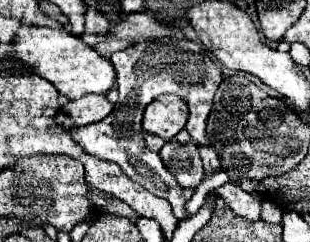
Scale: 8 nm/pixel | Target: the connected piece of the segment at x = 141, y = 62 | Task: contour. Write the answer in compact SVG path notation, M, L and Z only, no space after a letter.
M189 39L143 41L137 43L135 47L113 53L111 63L115 67L119 83L119 101L113 113L89 127L71 129L71 135L87 153L117 163L131 181L143 185L149 193L157 197L165 197L171 203L175 217L183 221L187 219L185 211L187 199L183 197L183 187L177 185L177 179L165 169L161 157L149 151L145 143L141 143L141 139L135 137L141 135L141 119L145 107L161 93L175 93L189 105L191 115L187 121L187 131L191 139L197 141L197 145L211 145L205 127L207 127L207 117L211 113L213 95L221 83L219 63L213 57L209 57L209 53L199 43Z

